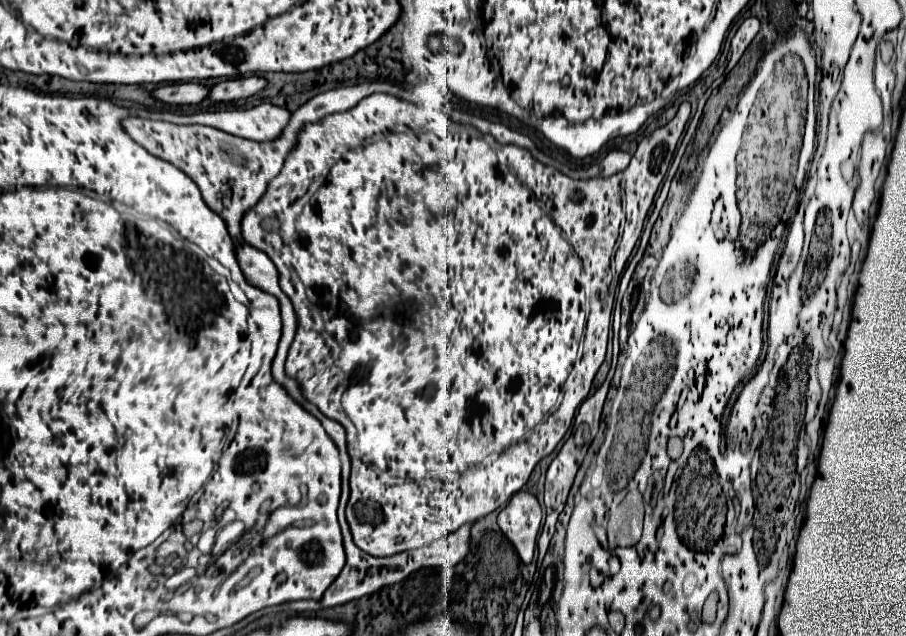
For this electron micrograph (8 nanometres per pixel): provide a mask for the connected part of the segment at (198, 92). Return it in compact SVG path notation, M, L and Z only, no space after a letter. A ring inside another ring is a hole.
M174 83L164 85L154 91L154 97L164 103L202 103L206 99L206 93L210 93L208 85L202 83Z

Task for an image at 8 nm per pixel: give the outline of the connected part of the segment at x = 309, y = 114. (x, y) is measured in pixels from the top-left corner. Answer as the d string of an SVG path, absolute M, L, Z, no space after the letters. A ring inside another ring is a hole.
M370 81L370 83L350 85L350 87L338 87L338 89L320 93L320 95L312 97L310 101L306 101L302 107L298 107L292 113L292 117L290 117L286 129L280 133L280 137L276 137L274 141L266 141L266 143L256 143L256 141L248 141L248 139L240 139L240 137L234 137L234 135L230 135L226 131L220 131L220 129L214 129L214 127L206 127L206 125L174 125L174 123L168 123L168 121L154 121L154 119L144 119L144 117L126 117L122 121L124 131L138 145L142 145L148 153L152 153L154 157L160 157L160 159L172 163L180 171L186 171L186 175L198 185L206 205L226 221L226 229L228 229L228 233L230 233L230 237L234 241L236 259L238 259L238 265L240 265L246 281L252 287L258 287L264 293L270 293L270 295L274 295L280 301L282 337L280 337L274 361L272 361L272 377L274 377L274 381L278 381L286 389L286 393L298 405L302 405L308 413L312 413L322 423L322 427L326 429L328 437L334 441L334 445L338 445L340 459L342 459L342 479L344 479L342 483L348 483L348 475L350 475L350 457L346 453L346 431L344 431L344 427L340 423L330 421L326 415L322 415L318 409L314 409L314 405L310 405L310 401L306 401L302 397L302 391L298 389L298 383L294 379L286 377L284 361L286 361L286 353L288 353L290 343L292 343L294 333L296 333L296 313L292 309L290 299L282 293L282 289L278 285L278 271L276 271L274 263L268 259L266 253L262 253L262 251L258 251L258 249L254 249L254 247L244 243L244 239L240 235L240 219L242 219L242 215L250 207L254 207L260 201L260 197L264 195L266 185L270 183L270 179L274 179L280 173L280 169L284 165L284 159L290 153L290 149L294 147L298 131L300 131L300 127L304 123L318 121L318 119L322 119L322 117L326 117L330 113L348 111L360 99L364 99L364 97L368 97L372 93L390 93L390 95L396 95L396 97L412 101L412 93L410 91L406 91L406 89L398 87L398 85L384 83L384 81Z

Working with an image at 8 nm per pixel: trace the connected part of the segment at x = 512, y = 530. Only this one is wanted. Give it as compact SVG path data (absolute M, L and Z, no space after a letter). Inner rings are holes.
M526 491L516 493L498 514L497 523L500 530L512 541L524 563L532 561L540 521L542 521L540 503L532 493Z

